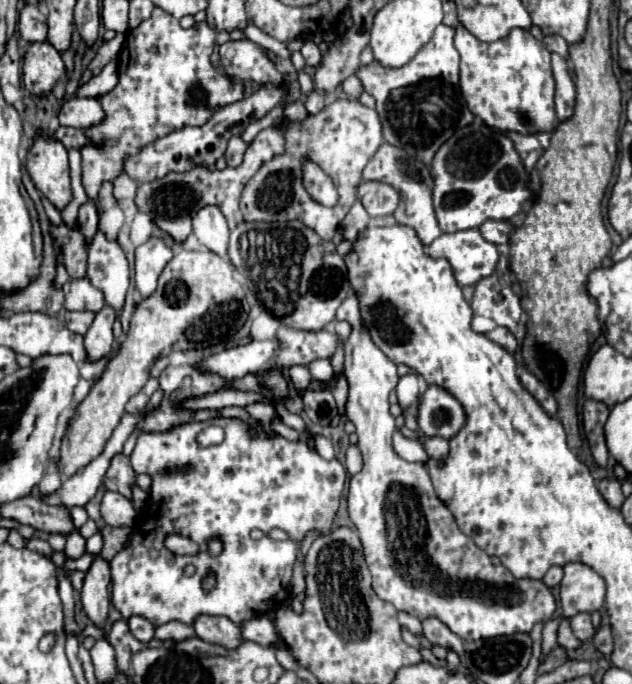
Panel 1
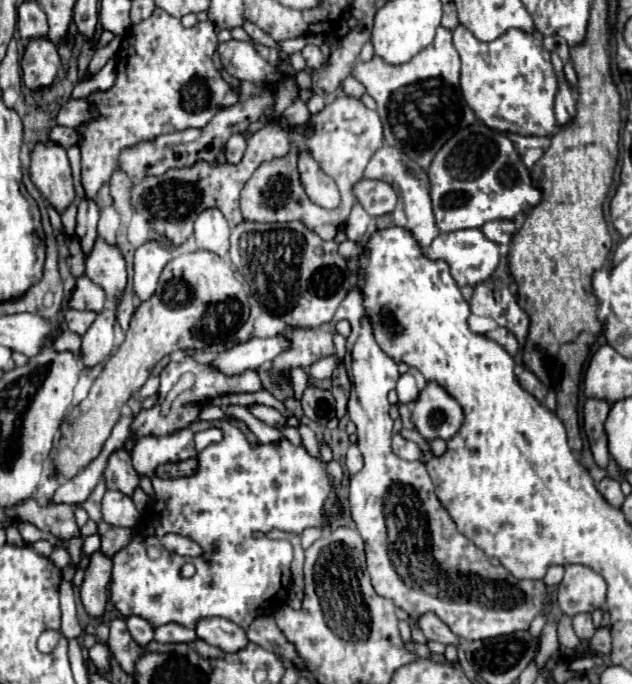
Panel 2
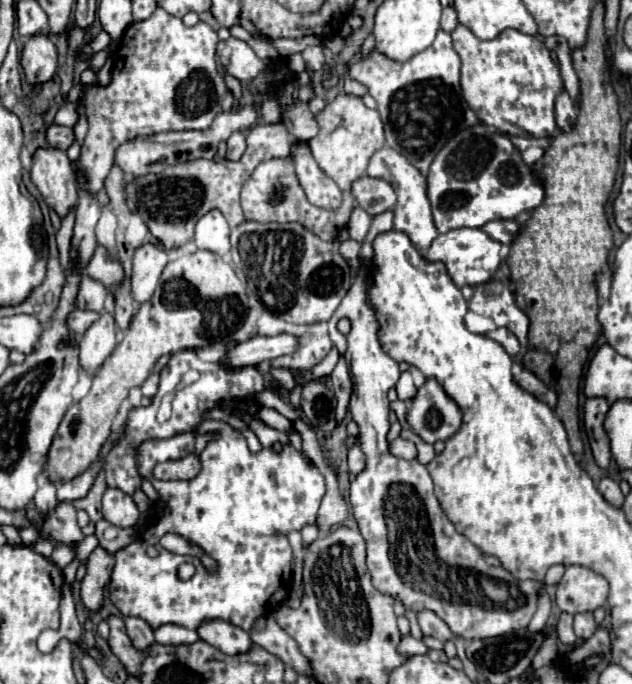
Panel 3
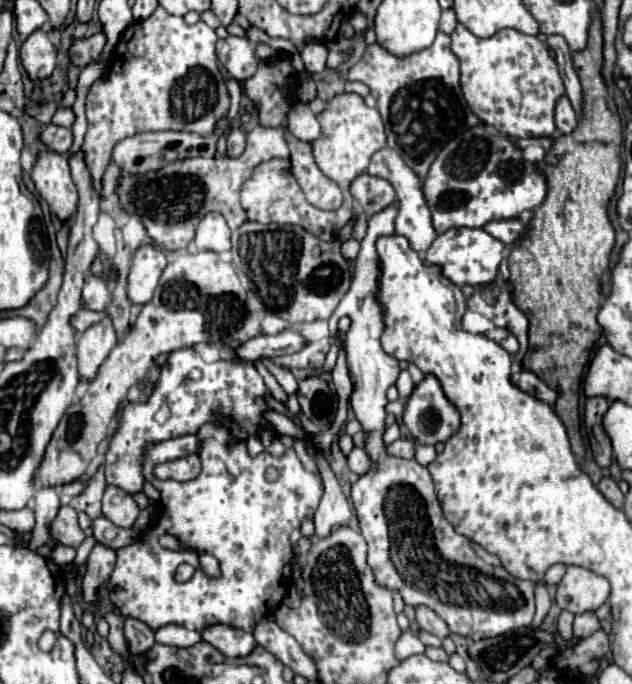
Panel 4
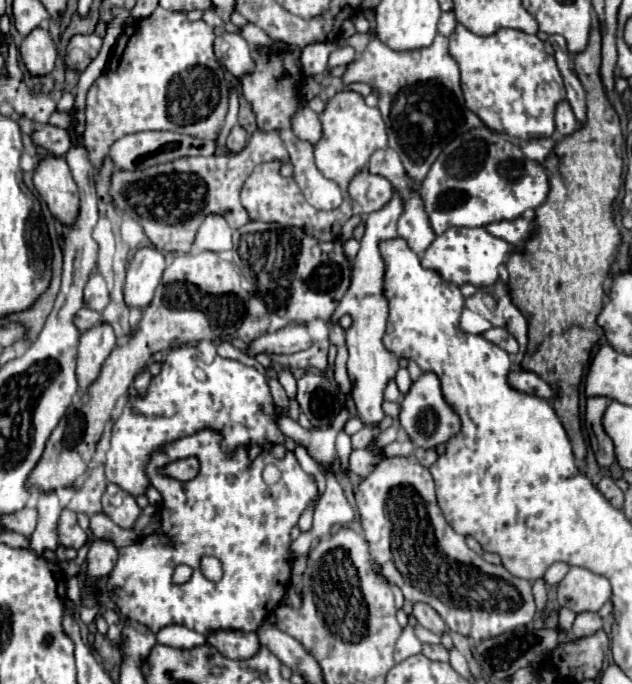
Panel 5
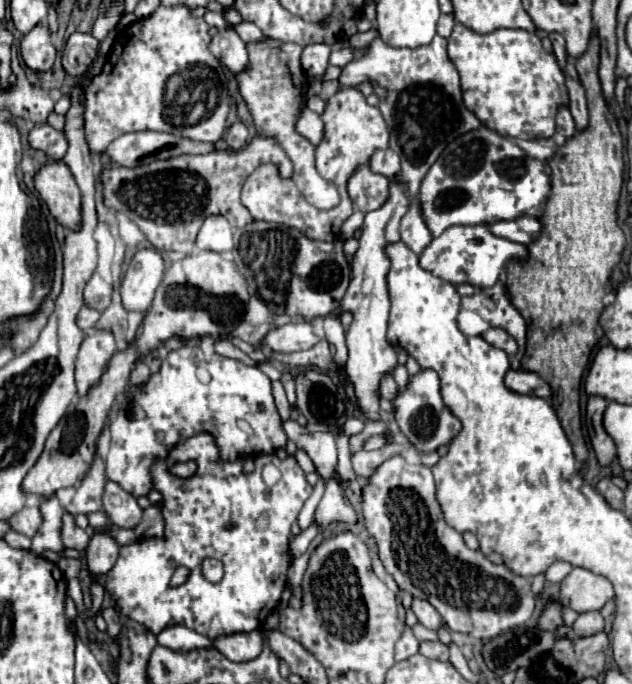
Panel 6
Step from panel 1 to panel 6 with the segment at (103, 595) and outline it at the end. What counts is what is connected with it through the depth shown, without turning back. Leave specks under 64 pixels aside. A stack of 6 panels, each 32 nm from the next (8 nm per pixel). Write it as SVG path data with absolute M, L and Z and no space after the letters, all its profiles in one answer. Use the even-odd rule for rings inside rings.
M96 532L90 538L90 544L86 548L86 558L88 558L88 570L94 576L106 574L114 562L118 560L118 542L108 534L108 532Z

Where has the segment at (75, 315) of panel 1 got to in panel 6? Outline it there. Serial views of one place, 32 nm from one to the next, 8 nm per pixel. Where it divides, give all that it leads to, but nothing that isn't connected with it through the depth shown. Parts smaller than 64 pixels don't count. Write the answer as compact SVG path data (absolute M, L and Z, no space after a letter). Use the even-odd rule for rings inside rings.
M84 306L84 308L80 310L80 314L78 314L78 326L80 326L84 332L88 332L88 330L92 330L92 328L96 326L98 318L100 318L100 312L98 312L98 310L92 310L92 308Z

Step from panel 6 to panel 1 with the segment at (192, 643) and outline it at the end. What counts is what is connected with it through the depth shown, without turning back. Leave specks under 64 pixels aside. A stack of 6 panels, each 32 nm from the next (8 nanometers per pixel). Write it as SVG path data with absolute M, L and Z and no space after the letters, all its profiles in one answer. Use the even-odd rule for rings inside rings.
M168 622L168 624L162 624L156 628L158 640L188 640L192 636L194 636L192 628L182 622Z

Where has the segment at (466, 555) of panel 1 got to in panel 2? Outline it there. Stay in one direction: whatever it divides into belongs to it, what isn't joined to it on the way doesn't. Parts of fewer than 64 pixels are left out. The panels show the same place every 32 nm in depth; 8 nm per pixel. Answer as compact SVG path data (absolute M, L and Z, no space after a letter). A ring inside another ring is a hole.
M352 288L350 294L342 300L340 308L334 314L334 320L346 318L352 324L352 332L346 344L344 364L352 382L352 394L348 400L348 416L358 428L358 448L364 456L364 468L350 480L350 514L358 526L358 532L366 544L366 564L372 578L374 590L390 598L396 606L404 608L410 616L418 618L426 612L434 612L448 628L464 640L484 640L502 634L512 634L516 630L528 630L534 616L548 602L546 584L542 580L516 580L504 566L492 566L488 556L476 548L464 534L458 534L456 524L442 508L440 500L434 494L434 484L428 476L426 464L408 462L392 454L390 436L392 436L392 418L388 416L390 402L388 392L396 386L400 374L398 364L382 352L372 336L372 322L364 312L360 288Z

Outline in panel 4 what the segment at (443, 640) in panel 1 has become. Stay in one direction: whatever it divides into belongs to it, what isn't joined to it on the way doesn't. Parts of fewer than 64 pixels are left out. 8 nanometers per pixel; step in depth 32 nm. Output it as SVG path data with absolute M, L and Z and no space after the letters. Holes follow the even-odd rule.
M416 606L416 622L422 630L428 630L438 638L444 638L450 634L446 622L436 612L432 612L432 608L428 606Z

